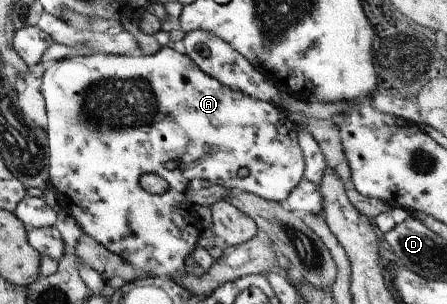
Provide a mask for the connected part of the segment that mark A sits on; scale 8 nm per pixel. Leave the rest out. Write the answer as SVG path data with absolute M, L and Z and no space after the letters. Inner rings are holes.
M164 46L154 54L141 54L133 56L122 56L119 54L94 53L91 56L77 55L72 58L58 60L48 69L45 69L42 76L42 83L39 92L44 100L46 123L44 133L47 137L48 146L48 185L55 194L55 199L62 211L73 217L75 224L81 228L82 233L89 235L103 245L109 252L119 255L137 273L146 271L152 277L169 277L177 281L183 273L188 270L183 265L184 257L190 254L197 244L194 227L188 225L189 218L185 212L185 190L189 181L194 178L206 179L212 185L224 186L227 189L234 189L242 192L256 194L265 200L282 203L290 190L303 179L303 157L297 144L297 133L300 128L289 117L283 107L276 107L274 104L252 99L238 90L230 89L203 72L186 54L179 54L176 51ZM246 167L248 175L238 177L238 169ZM142 174L156 174L162 177L168 184L168 189L163 194L151 194L145 192L138 183Z

